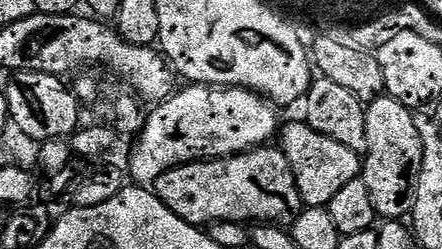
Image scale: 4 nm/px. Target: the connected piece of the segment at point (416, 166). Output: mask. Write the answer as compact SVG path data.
M380 94L366 105L367 151L361 164L361 178L369 186L376 217L399 222L410 217L417 202L417 186L423 165L423 143L417 130L415 112L392 96Z

